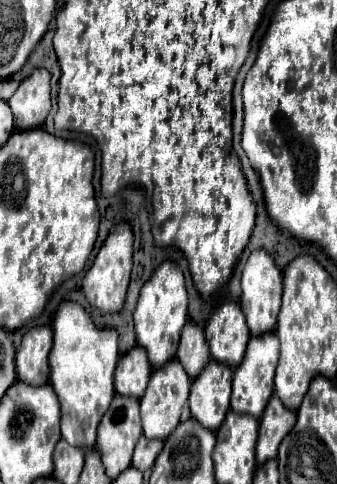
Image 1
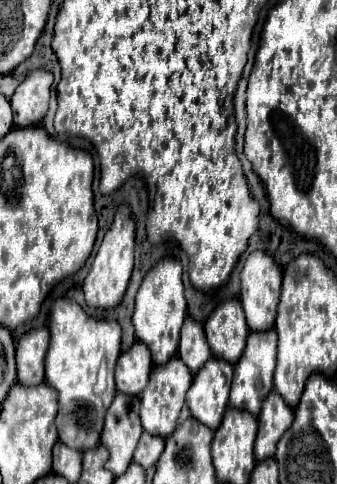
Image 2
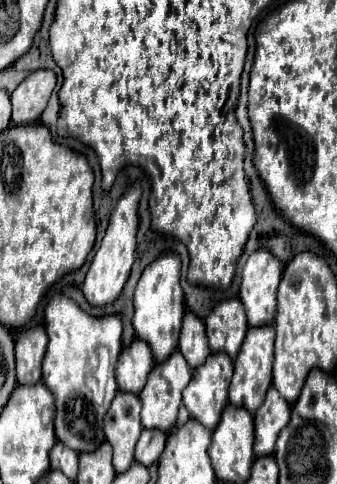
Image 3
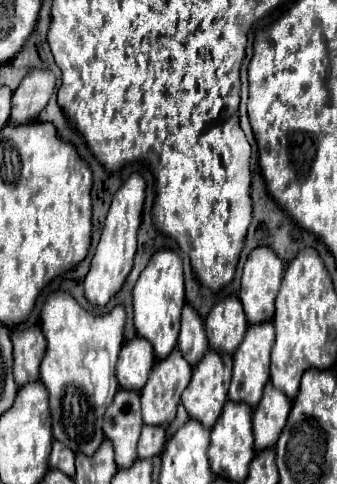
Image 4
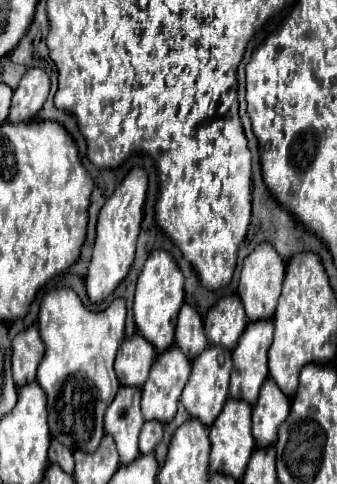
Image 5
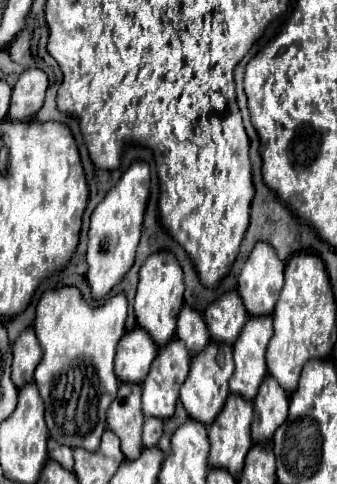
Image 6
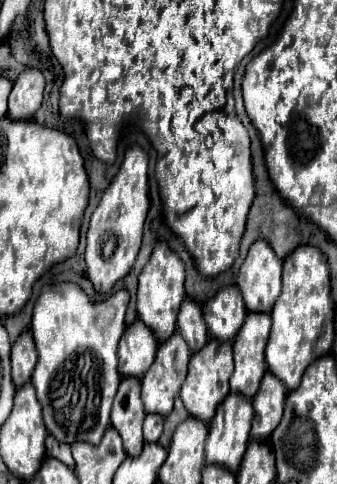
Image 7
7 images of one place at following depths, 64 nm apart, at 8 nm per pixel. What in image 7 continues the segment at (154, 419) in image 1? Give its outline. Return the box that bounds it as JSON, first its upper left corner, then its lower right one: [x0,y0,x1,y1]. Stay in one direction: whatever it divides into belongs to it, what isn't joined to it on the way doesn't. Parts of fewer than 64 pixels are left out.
[142,332,190,416]

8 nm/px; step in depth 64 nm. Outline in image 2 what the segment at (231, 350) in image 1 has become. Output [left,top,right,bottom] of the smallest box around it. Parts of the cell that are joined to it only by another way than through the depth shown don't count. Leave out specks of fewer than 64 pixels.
[204,300,250,364]

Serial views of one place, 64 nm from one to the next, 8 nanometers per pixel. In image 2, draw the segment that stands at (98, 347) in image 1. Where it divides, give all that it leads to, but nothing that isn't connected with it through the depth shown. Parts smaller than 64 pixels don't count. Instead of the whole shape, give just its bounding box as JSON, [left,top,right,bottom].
[44,298,120,452]

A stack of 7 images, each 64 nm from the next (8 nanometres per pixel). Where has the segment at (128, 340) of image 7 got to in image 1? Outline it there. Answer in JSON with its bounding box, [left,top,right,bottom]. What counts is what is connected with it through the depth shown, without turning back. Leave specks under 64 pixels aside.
[114,346,150,398]

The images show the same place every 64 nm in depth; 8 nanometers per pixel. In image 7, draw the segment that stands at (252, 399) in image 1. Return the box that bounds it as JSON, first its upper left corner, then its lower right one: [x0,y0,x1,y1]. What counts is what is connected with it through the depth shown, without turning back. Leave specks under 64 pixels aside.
[230,312,270,398]

